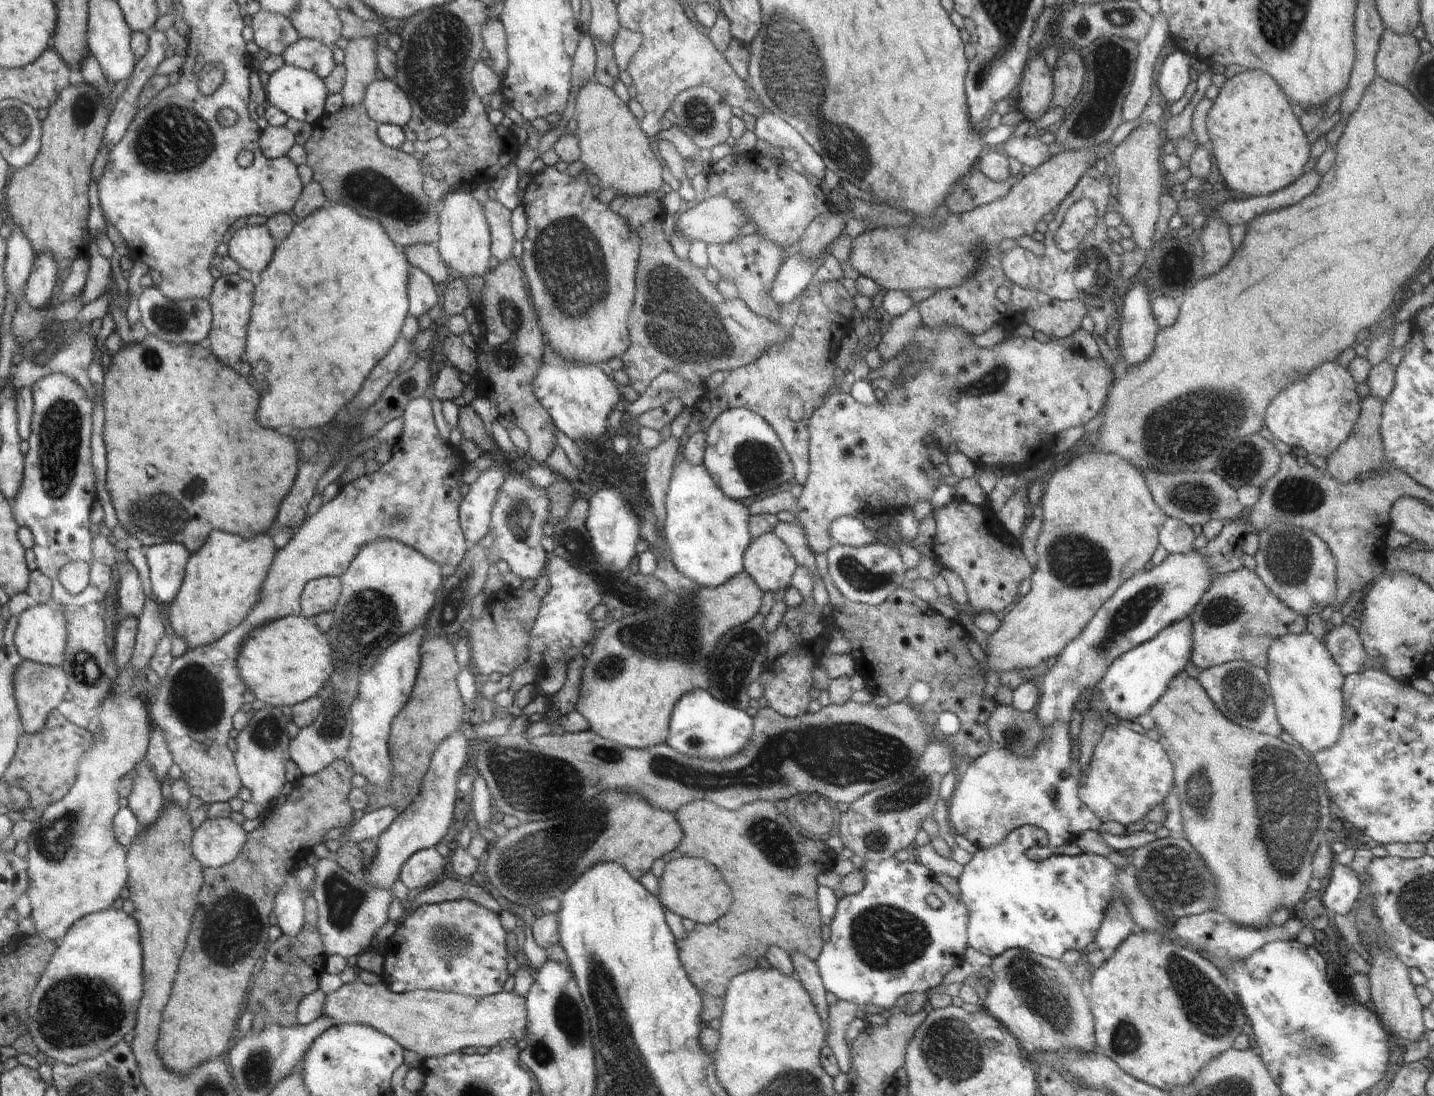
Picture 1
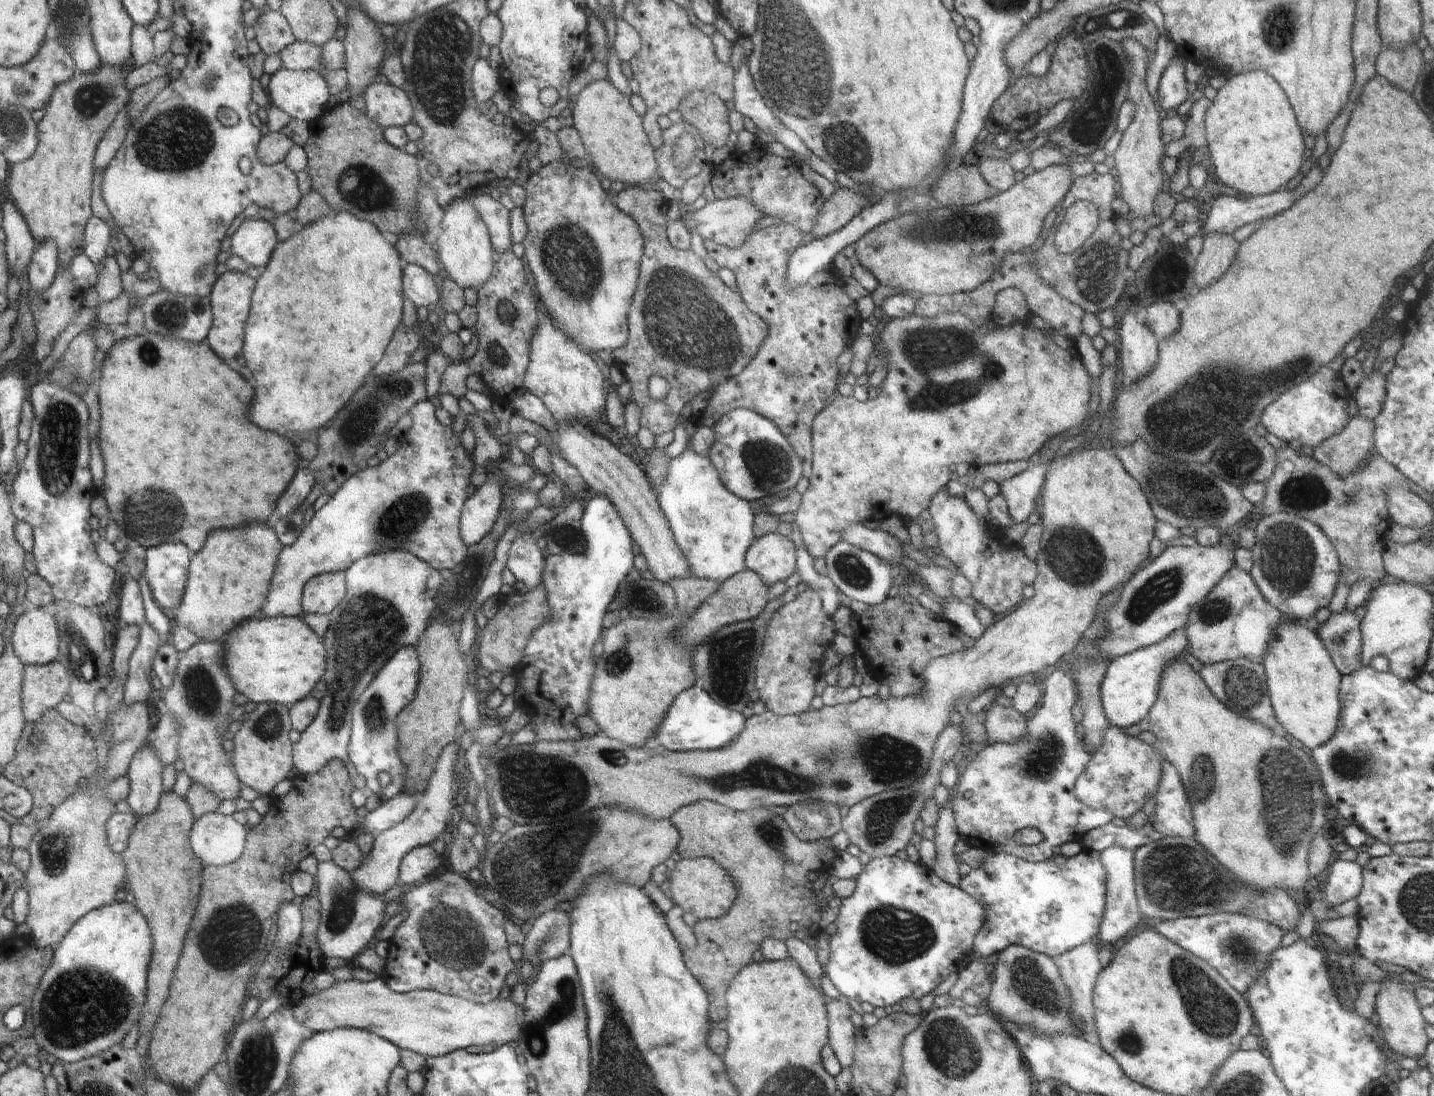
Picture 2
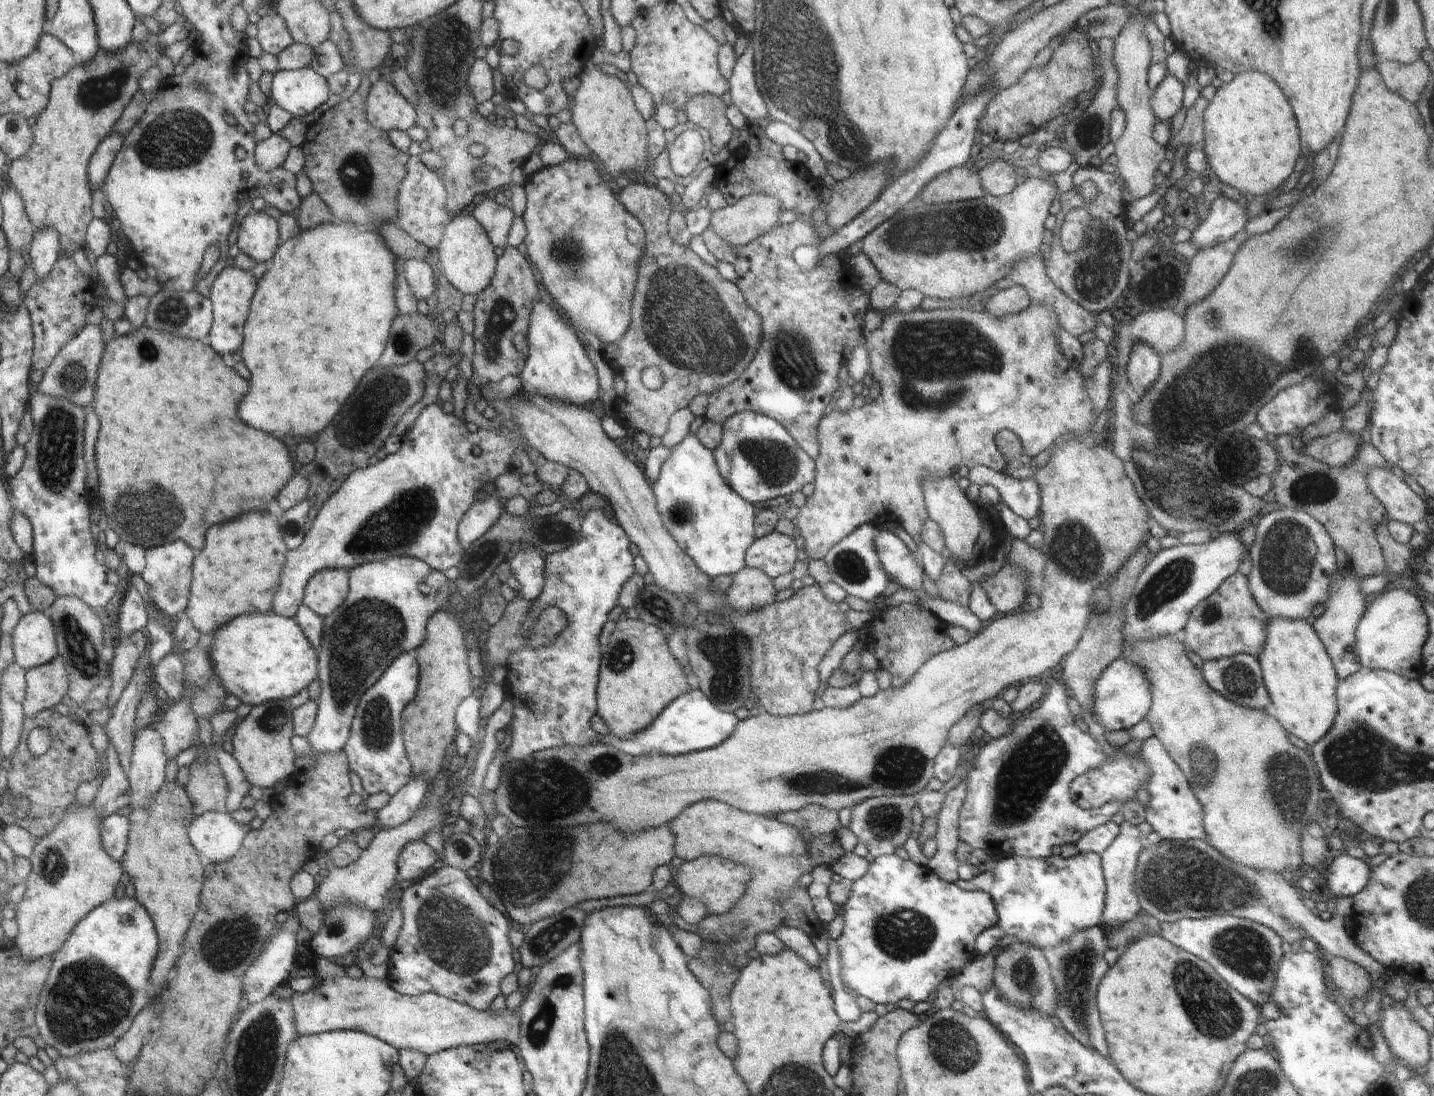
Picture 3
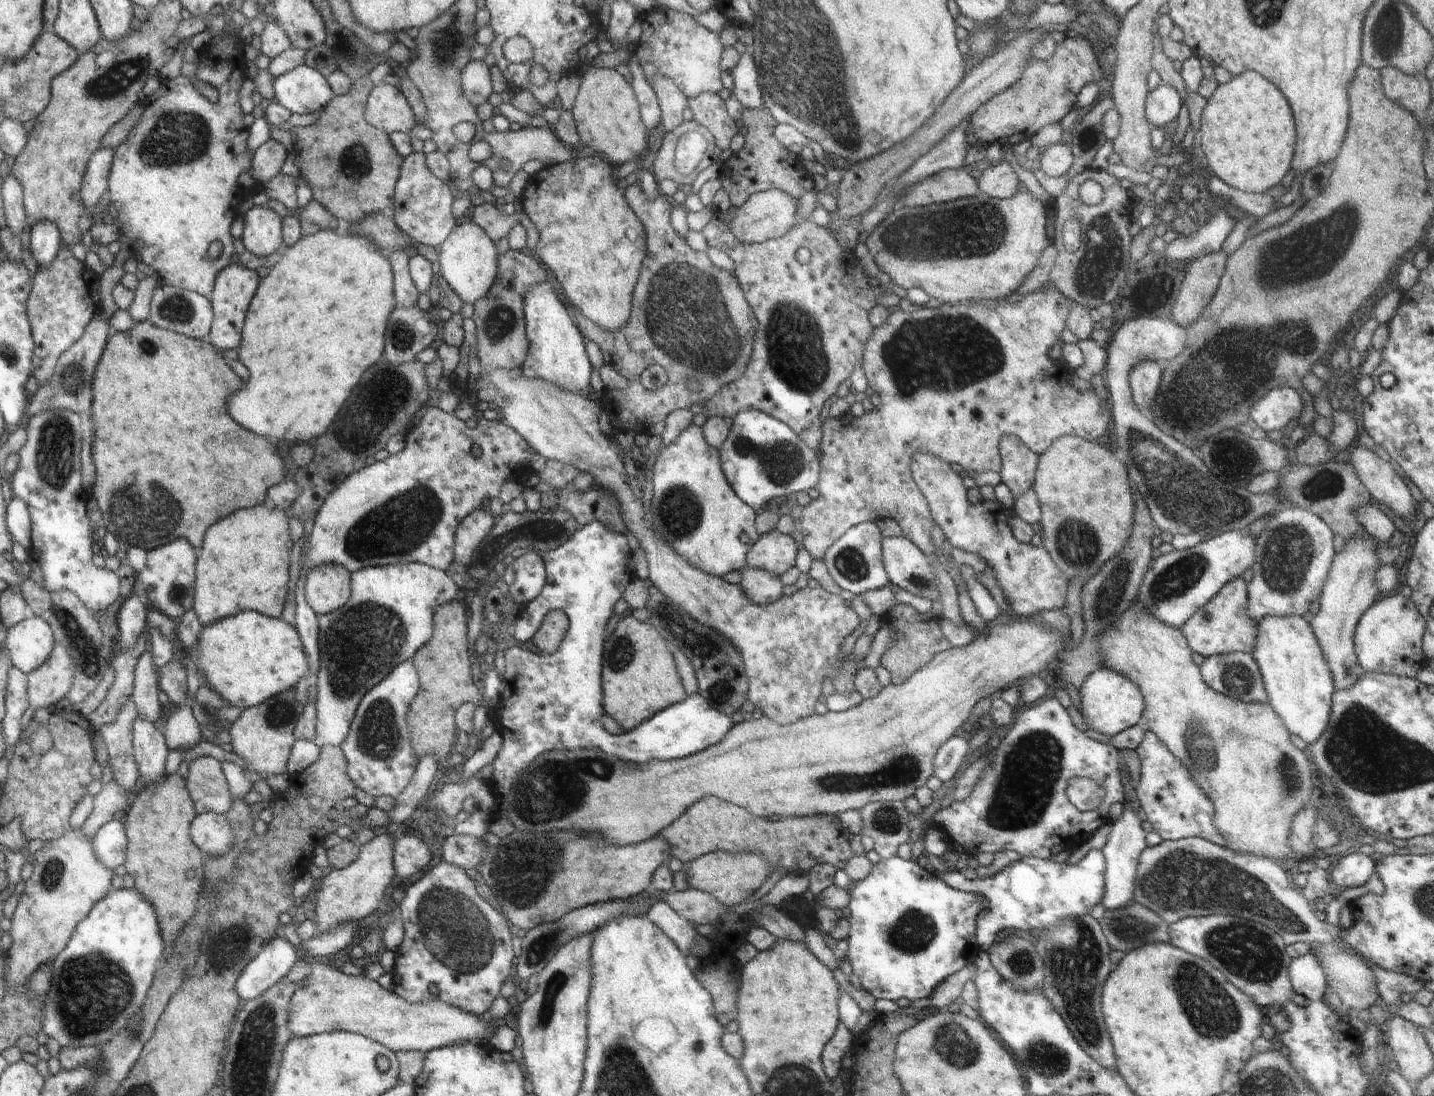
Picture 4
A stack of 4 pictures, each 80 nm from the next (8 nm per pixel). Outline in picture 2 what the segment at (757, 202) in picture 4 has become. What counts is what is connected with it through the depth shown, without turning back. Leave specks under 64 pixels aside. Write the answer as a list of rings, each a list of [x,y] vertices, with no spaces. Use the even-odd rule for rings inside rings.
[[[748,198],[715,199],[691,213],[702,240],[712,240],[724,247],[737,248],[755,232],[754,226],[764,214]]]

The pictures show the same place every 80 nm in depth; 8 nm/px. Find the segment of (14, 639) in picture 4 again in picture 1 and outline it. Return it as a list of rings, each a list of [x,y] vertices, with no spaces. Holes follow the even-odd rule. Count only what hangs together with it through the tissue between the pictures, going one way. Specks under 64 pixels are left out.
[[[50,603],[39,604],[27,609],[19,616],[16,643],[23,659],[54,667],[61,667],[64,664],[70,642],[70,624],[68,624],[68,618],[64,616],[64,606],[61,605],[59,608],[60,610],[52,608]]]

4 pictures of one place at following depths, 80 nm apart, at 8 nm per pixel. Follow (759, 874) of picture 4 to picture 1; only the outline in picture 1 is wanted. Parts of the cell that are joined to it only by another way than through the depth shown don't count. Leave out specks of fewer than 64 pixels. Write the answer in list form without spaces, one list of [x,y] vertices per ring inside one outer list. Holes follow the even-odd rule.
[[[682,857],[672,859],[666,864],[666,870],[659,879],[658,896],[666,910],[678,914],[697,924],[712,924],[721,919],[732,904],[732,894],[728,884],[714,865],[702,858]]]

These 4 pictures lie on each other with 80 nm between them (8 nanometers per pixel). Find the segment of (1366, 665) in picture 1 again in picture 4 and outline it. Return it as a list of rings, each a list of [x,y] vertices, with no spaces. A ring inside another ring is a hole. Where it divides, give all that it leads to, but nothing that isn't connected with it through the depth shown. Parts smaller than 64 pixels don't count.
[[[1358,534],[1350,540],[1345,540],[1342,550],[1336,552],[1328,578],[1317,600],[1320,608],[1311,622],[1314,637],[1318,640],[1322,656],[1330,668],[1335,690],[1350,688],[1358,680],[1358,676],[1365,672],[1355,654],[1354,636],[1360,618],[1380,597],[1374,582],[1374,574],[1380,566],[1380,560],[1372,540],[1372,537]]]

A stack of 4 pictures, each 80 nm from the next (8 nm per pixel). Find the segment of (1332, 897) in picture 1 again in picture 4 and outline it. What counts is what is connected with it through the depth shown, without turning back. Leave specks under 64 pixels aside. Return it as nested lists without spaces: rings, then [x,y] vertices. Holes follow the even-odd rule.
[[[1346,852],[1328,870],[1331,884],[1339,890],[1361,887],[1368,882],[1375,864],[1370,856],[1356,852]]]

